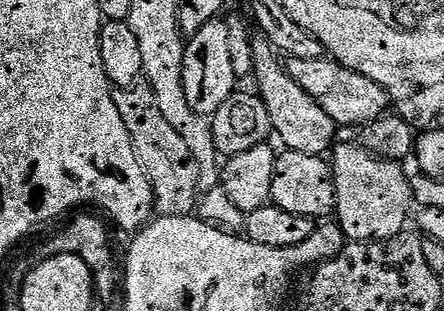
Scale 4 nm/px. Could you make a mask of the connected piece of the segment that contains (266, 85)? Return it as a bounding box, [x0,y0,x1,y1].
[251,37,336,156]

